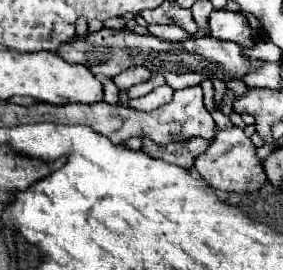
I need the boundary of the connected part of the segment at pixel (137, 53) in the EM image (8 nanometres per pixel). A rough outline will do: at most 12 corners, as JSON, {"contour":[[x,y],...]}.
{"contour":[[130,30],[74,38],[58,54],[96,76],[128,66],[174,90],[240,78],[264,62],[210,36],[168,42]]}

